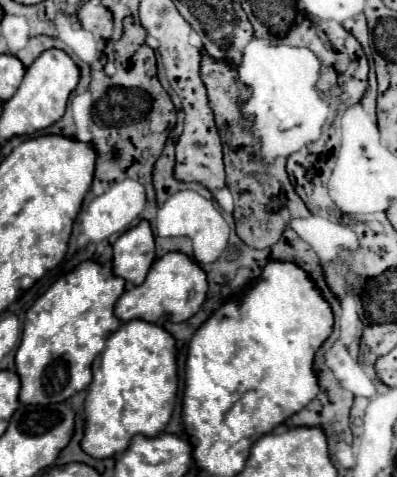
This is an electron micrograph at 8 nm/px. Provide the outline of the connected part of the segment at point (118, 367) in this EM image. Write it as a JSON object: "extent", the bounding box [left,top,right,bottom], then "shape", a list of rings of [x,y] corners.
{"extent":[80,320,178,458],"shape":[[[130,320],[108,338],[102,354],[98,360],[92,364],[92,382],[88,386],[88,394],[84,400],[84,436],[80,442],[80,448],[96,458],[112,458],[116,454],[122,454],[128,448],[128,442],[136,436],[158,436],[174,408],[176,400],[176,390],[178,390],[178,376],[176,376],[176,344],[174,338],[160,326],[144,322],[144,320]]]}

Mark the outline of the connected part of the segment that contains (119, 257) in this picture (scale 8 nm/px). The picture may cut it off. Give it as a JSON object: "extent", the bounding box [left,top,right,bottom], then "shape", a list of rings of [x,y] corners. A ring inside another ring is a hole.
{"extent":[112,220,156,286],"shape":[[[146,220],[126,230],[112,246],[112,274],[132,286],[140,286],[156,258],[154,234]]]}

